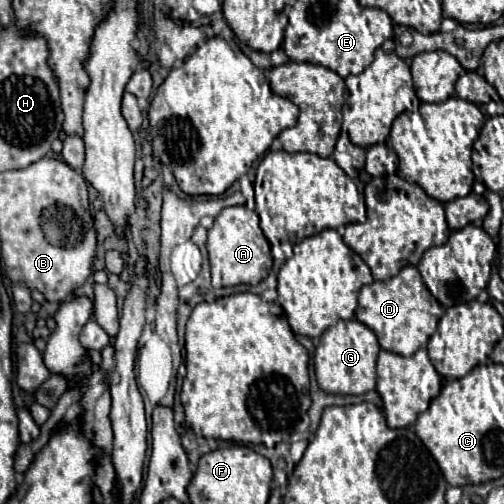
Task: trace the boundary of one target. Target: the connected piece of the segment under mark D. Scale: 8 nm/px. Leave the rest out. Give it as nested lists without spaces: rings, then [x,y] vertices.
[[[408,265],[388,281],[374,281],[362,287],[356,319],[376,333],[382,349],[410,357],[418,347],[426,347],[444,312],[445,308],[426,289],[418,269]]]

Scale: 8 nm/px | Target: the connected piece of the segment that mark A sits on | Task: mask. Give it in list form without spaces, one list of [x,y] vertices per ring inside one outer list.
[[[246,205],[226,207],[220,211],[212,229],[208,230],[208,255],[214,287],[232,287],[240,283],[258,285],[272,269],[271,245],[259,226],[258,213]]]

